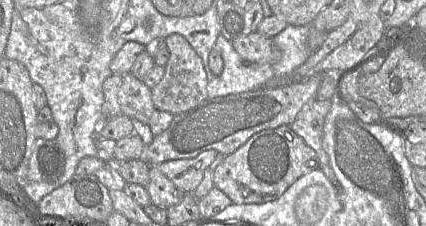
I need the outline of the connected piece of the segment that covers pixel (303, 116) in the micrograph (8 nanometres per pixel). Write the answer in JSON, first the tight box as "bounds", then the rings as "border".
{"bounds":[290,99,342,194],"border":[[[315,99],[308,103],[298,113],[290,127],[308,146],[315,150],[319,158],[319,168],[334,185],[338,194],[341,193],[342,187],[330,165],[328,154],[323,147],[324,123],[331,108],[332,100]]]}

